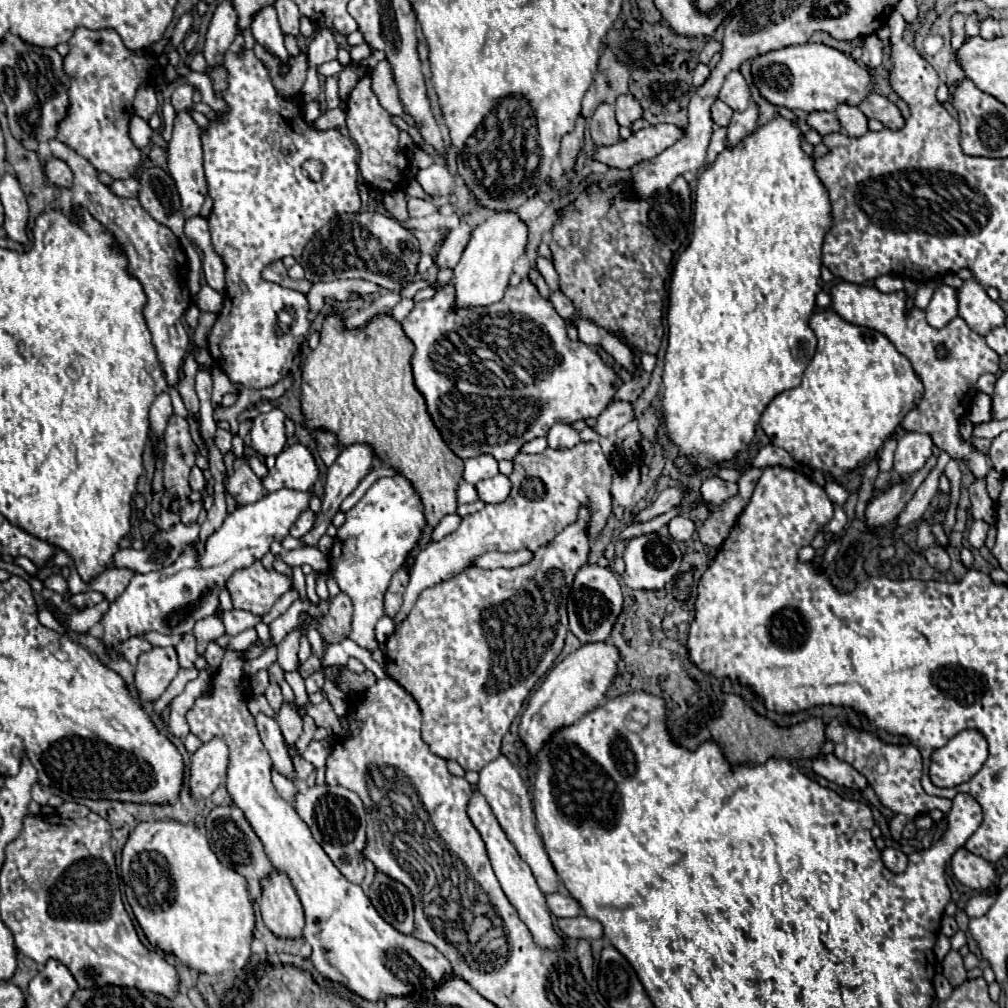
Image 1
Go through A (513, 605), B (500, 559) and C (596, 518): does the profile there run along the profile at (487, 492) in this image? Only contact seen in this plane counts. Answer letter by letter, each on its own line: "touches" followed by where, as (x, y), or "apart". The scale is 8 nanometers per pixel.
A: apart
B: apart
C: touches (507, 495)

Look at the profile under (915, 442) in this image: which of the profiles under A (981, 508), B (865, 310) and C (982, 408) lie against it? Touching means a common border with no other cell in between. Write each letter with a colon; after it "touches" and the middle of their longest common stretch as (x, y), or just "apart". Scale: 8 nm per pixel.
A: apart
B: touches (921, 432)
C: apart

